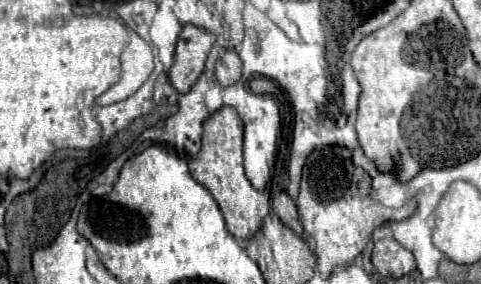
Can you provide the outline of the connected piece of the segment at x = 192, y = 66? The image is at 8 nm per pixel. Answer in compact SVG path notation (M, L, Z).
M184 25L178 45L174 51L174 63L168 71L170 83L178 93L188 93L204 71L204 63L210 47L214 45L216 35L210 31L198 29L194 25Z

